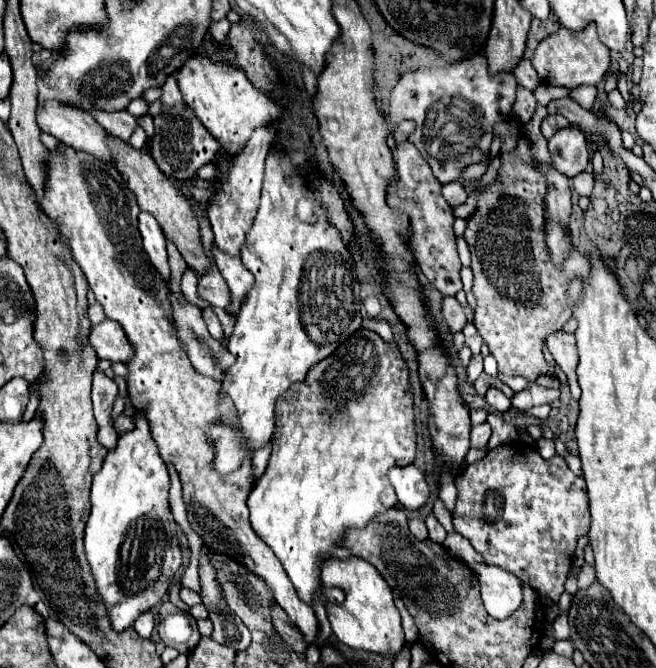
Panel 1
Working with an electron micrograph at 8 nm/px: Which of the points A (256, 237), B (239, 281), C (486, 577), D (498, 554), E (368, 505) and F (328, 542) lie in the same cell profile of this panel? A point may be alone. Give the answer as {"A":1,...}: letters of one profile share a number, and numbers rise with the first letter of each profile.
{"A":1,"B":2,"C":3,"D":4,"E":5,"F":5}

